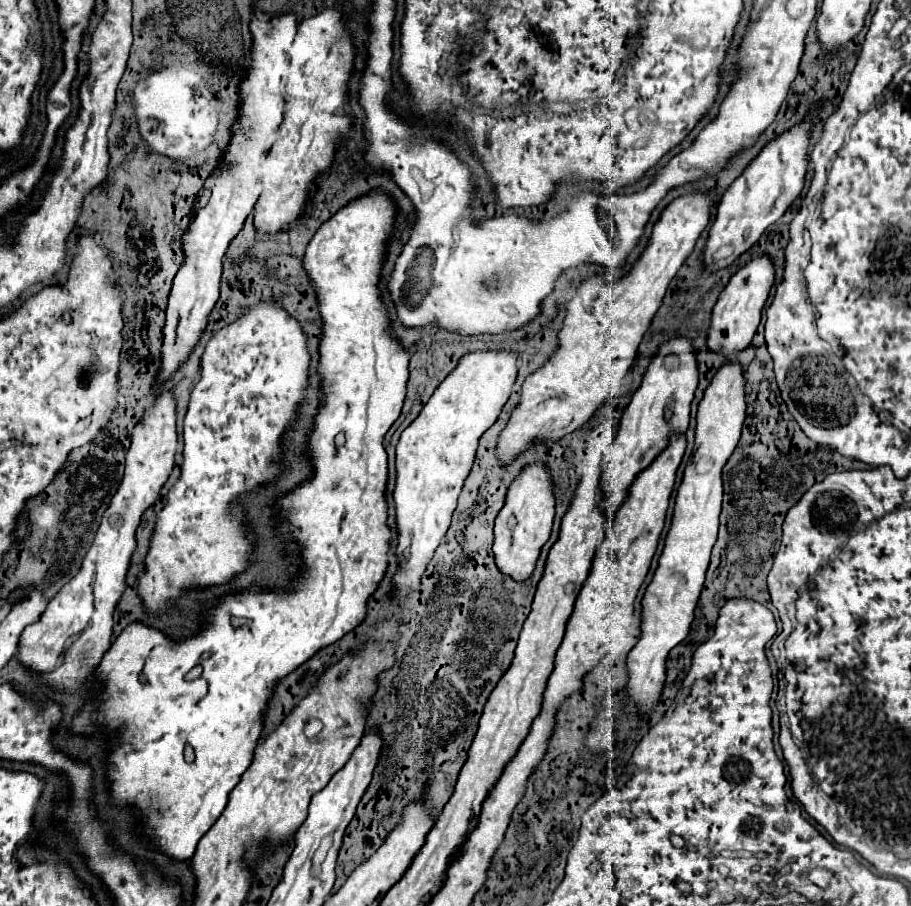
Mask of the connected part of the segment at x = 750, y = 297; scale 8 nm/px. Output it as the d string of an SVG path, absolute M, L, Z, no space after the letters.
M757 254L731 276L731 280L723 288L723 292L713 308L709 338L707 338L709 350L729 356L751 344L751 340L757 332L759 320L761 320L761 310L769 298L773 282L775 282L775 264L769 254Z

